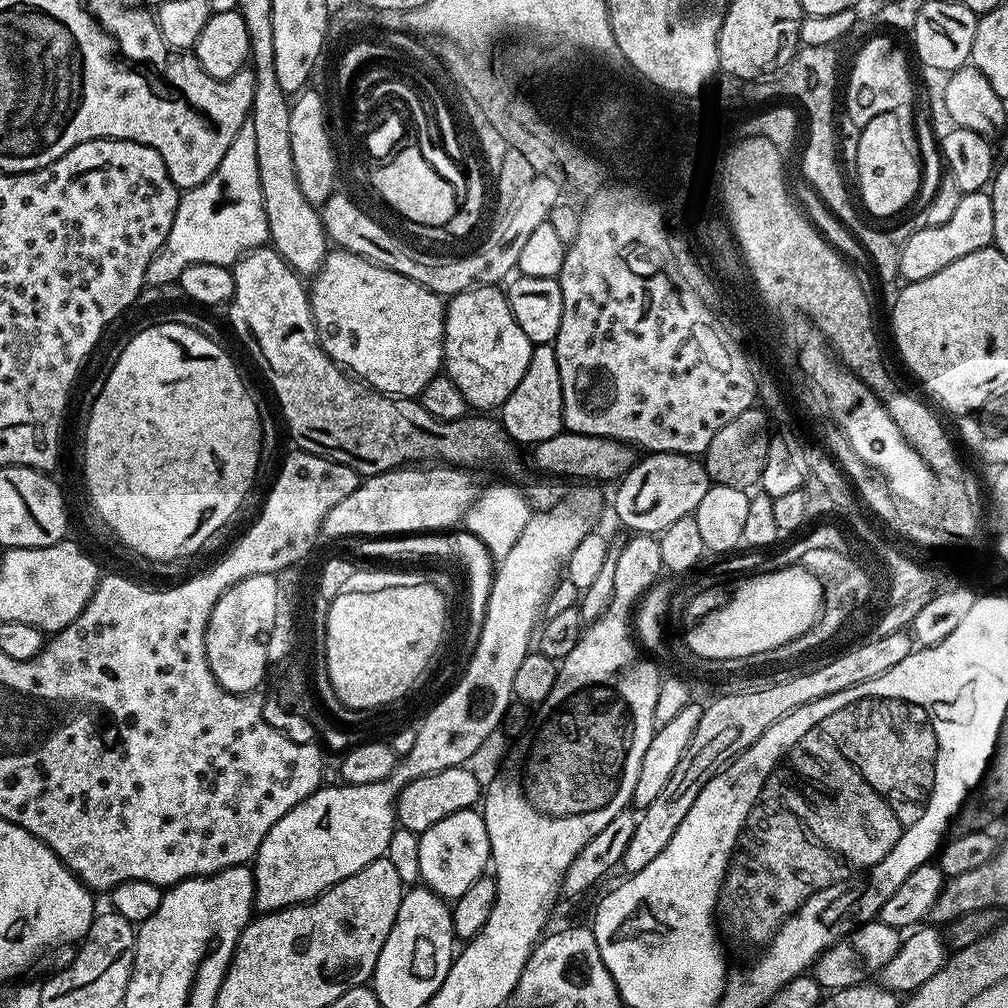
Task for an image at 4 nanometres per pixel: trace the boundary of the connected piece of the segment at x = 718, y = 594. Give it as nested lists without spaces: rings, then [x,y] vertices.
[[[793,566],[737,579],[729,592],[724,586],[699,592],[682,615],[683,642],[701,661],[742,659],[778,650],[816,627],[826,591],[820,580],[817,573]]]

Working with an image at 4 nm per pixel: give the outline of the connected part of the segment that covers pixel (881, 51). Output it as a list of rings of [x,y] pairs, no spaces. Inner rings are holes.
[[[876,36],[873,40],[866,41],[852,64],[848,89],[844,92],[844,104],[848,107],[856,126],[868,124],[874,118],[878,118],[878,114],[886,114],[898,106],[912,108],[913,103],[914,93],[912,94],[912,76],[908,73],[908,60],[896,49],[895,42],[888,36]],[[886,66],[894,71],[894,95],[886,94]]]

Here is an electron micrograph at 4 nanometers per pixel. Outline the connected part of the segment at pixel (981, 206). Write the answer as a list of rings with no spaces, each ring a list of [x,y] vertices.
[[[987,191],[965,192],[961,195],[954,214],[950,214],[947,222],[942,226],[924,224],[920,229],[909,231],[904,245],[901,247],[899,279],[904,282],[930,278],[930,274],[938,274],[938,270],[946,270],[950,262],[958,262],[958,258],[966,258],[966,254],[974,254],[974,250],[989,247],[994,241],[994,202]]]

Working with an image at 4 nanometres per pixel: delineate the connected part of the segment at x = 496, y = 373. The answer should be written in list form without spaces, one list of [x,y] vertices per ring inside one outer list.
[[[499,287],[471,288],[447,301],[443,371],[462,392],[469,409],[503,408],[506,398],[514,394],[514,386],[522,382],[526,366],[530,366],[533,347],[532,340],[522,334],[522,326],[516,324],[508,297]]]

